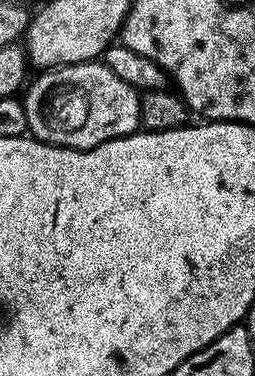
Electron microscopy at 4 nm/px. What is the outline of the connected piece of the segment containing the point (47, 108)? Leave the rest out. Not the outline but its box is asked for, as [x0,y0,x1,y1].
[22,61,140,151]

